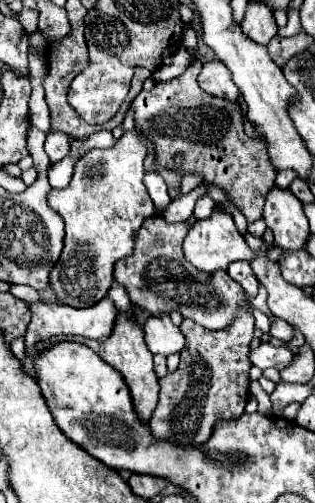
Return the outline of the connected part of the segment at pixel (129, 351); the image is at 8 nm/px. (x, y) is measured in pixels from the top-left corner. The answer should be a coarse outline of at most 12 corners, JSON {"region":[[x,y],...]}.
{"region":[[118,314],[98,356],[122,374],[142,424],[160,386],[142,328]]}

